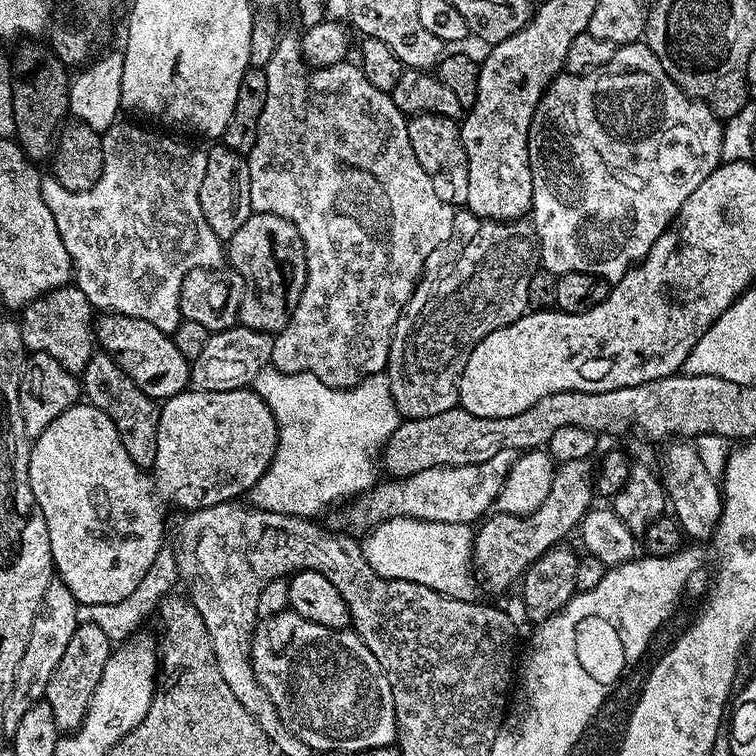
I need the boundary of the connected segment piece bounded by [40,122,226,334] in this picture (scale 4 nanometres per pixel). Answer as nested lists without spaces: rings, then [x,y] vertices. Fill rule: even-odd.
[[[123,122],[111,124],[108,127],[108,131],[103,133],[102,136],[104,142],[104,161],[102,162],[102,174],[95,186],[85,192],[66,190],[66,186],[59,184],[55,176],[48,174],[41,179],[40,189],[42,190],[42,198],[46,202],[46,206],[50,206],[50,210],[54,214],[54,222],[58,226],[58,234],[62,238],[62,242],[66,242],[66,254],[70,254],[72,259],[75,287],[80,288],[82,294],[86,294],[86,298],[92,304],[93,309],[107,310],[109,313],[119,316],[133,316],[139,320],[150,322],[150,326],[158,326],[158,330],[172,334],[175,333],[176,328],[179,327],[182,321],[180,314],[180,287],[185,276],[195,268],[221,267],[226,252],[221,247],[222,242],[216,237],[214,230],[210,230],[200,205],[200,187],[202,186],[202,174],[206,174],[207,151],[203,147],[201,149],[191,148],[190,145],[183,144],[180,140],[175,140],[172,137],[175,135],[164,135],[168,136],[159,136],[156,132],[147,132],[146,129],[139,128],[136,124],[123,124]],[[156,250],[158,250],[158,254],[160,252],[168,254],[168,258],[166,256],[164,258],[160,258],[160,256],[156,258]]]

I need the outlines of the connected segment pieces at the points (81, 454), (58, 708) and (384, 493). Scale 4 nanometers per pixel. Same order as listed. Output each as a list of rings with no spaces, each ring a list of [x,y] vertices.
[[[77,402],[62,414],[58,414],[58,418],[54,418],[54,422],[50,422],[50,426],[46,426],[46,430],[42,430],[42,434],[31,441],[28,454],[30,490],[36,499],[36,508],[46,518],[46,530],[50,538],[55,573],[69,588],[78,605],[122,602],[138,589],[139,582],[154,565],[157,554],[162,551],[162,544],[156,541],[156,496],[152,493],[154,484],[149,477],[148,481],[144,476],[147,475],[130,458],[130,454],[126,454],[126,446],[122,446],[122,438],[118,438],[118,430],[114,422],[109,416],[102,414],[102,410],[87,402]]]
[[[81,623],[74,630],[69,646],[66,648],[62,660],[58,662],[43,697],[54,710],[56,729],[62,734],[71,734],[80,727],[94,686],[98,686],[98,682],[102,678],[102,670],[106,670],[106,662],[112,657],[113,651],[113,642],[108,640],[106,634],[96,624]]]
[[[502,450],[481,464],[431,468],[413,476],[385,479],[385,484],[377,483],[349,503],[352,505],[340,516],[340,524],[344,527],[341,529],[348,534],[367,534],[382,521],[394,518],[471,525],[472,520],[479,521],[495,505],[496,496],[517,457],[517,453]]]

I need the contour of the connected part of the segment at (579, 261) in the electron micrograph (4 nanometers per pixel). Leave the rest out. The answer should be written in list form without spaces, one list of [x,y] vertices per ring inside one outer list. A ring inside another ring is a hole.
[[[647,43],[621,44],[601,68],[555,77],[538,102],[528,135],[528,161],[532,171],[530,224],[536,234],[539,263],[557,277],[580,271],[600,276],[609,282],[621,280],[629,268],[647,256],[654,242],[658,242],[660,235],[675,221],[686,198],[690,198],[690,194],[694,194],[694,190],[698,190],[698,186],[702,186],[702,182],[721,163],[720,143],[723,133],[721,121],[709,110],[708,105],[701,100],[693,100],[668,77],[666,70],[662,70],[662,62],[658,62]]]

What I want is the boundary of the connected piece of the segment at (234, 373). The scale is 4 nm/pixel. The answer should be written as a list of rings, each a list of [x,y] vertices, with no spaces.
[[[233,326],[213,332],[202,354],[191,361],[190,384],[198,392],[221,392],[247,388],[255,381],[262,369],[269,367],[272,358],[273,337],[267,332],[256,332],[253,328]]]

